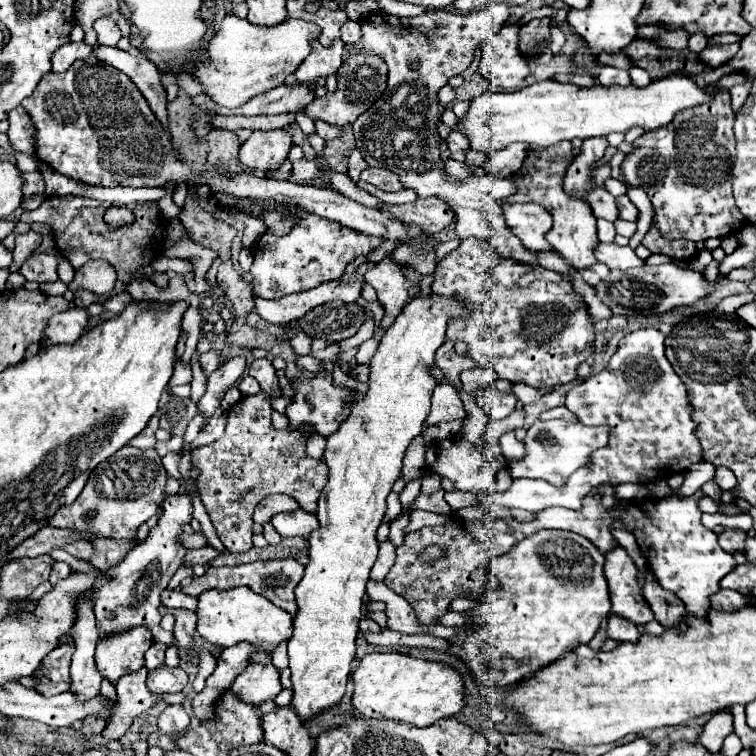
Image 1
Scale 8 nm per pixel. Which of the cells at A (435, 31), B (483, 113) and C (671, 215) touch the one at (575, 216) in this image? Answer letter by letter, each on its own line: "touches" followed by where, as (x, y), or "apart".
A: touches (513, 192)
B: touches (550, 146)
C: apart

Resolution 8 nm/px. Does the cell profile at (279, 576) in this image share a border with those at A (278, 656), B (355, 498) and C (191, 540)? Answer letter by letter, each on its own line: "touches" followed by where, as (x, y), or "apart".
A: apart
B: touches (294, 592)
C: apart

